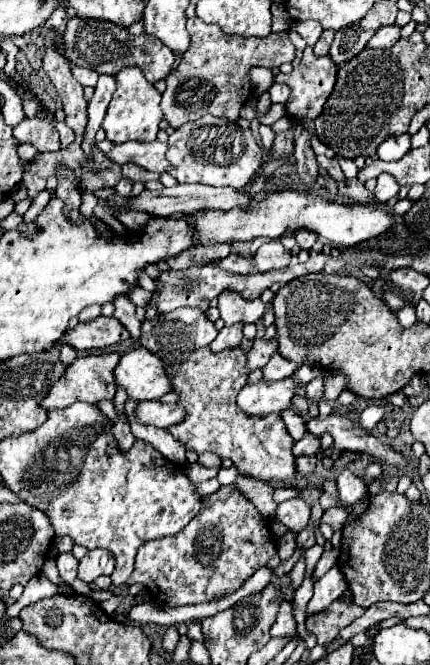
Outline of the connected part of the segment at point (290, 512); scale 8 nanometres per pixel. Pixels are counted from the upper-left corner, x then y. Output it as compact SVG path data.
M301 498L285 500L285 502L277 504L275 518L279 522L283 522L289 530L301 532L307 526L307 520L309 520L309 506Z

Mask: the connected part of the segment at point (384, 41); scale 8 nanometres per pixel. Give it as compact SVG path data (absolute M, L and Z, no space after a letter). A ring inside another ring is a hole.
M383 26L375 32L375 36L367 42L365 48L391 48L399 40L399 26Z

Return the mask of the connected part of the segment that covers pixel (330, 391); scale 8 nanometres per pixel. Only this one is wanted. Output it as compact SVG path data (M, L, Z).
M327 372L323 376L323 384L325 384L325 400L337 400L337 396L345 390L345 378L341 374L333 374L333 372Z

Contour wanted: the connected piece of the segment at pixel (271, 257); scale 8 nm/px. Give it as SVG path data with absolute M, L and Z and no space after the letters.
M281 242L263 244L253 256L253 272L269 272L275 268L285 268L291 262L291 252L283 248Z

